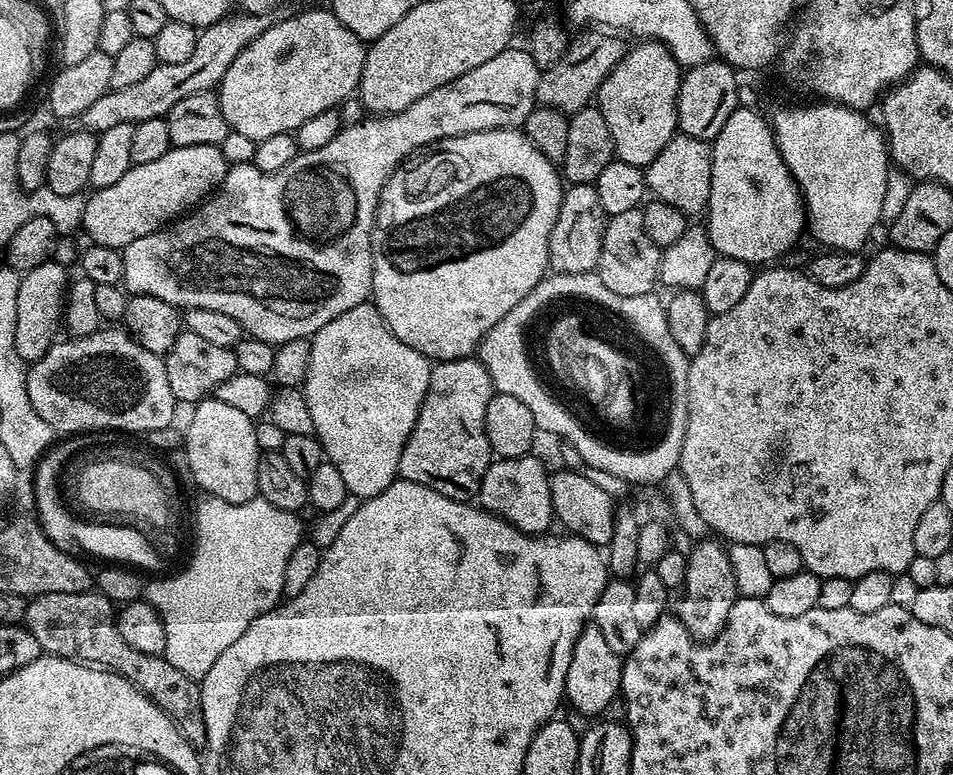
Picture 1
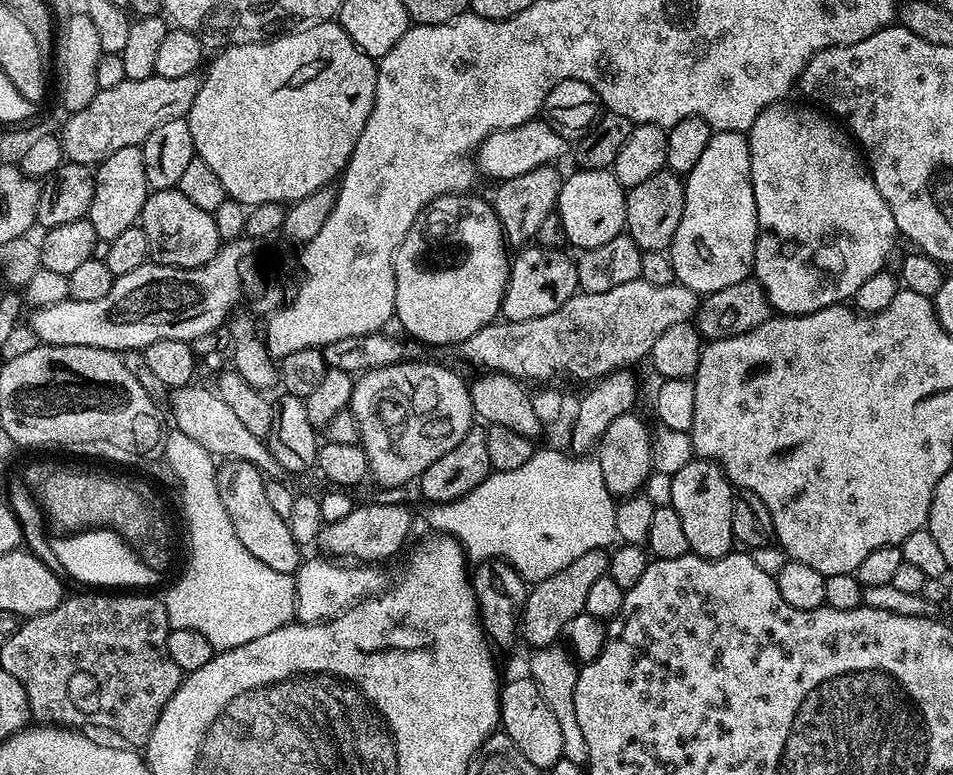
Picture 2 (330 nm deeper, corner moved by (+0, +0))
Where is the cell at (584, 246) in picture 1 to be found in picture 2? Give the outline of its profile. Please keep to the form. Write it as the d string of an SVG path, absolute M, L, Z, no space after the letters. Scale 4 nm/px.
M524 246L515 253L508 269L508 285L504 291L504 301L500 307L505 321L522 322L523 319L541 318L558 310L568 299L578 292L578 274L576 260L567 256L567 251L558 248L541 248L539 246Z

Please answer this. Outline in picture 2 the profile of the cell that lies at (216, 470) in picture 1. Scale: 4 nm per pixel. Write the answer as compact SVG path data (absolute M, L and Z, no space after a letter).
M228 458L219 465L216 474L218 494L222 498L222 506L226 506L226 514L230 514L230 522L246 550L254 554L270 570L278 570L278 574L293 574L302 563L301 549L294 542L294 534L290 534L290 526L286 520L278 518L278 514L266 498L265 473L259 472L250 462L239 458Z

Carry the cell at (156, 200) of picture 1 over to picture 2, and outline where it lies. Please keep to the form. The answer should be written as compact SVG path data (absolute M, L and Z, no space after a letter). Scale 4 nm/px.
M178 188L149 193L141 212L140 227L147 236L149 259L155 264L197 268L212 260L222 246L213 213L199 209Z

